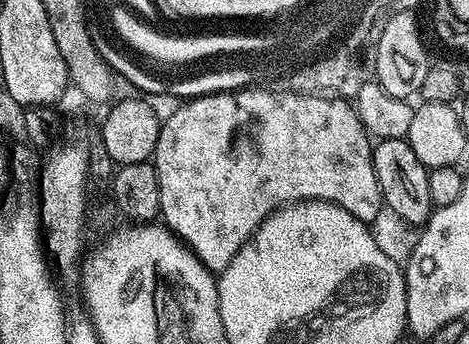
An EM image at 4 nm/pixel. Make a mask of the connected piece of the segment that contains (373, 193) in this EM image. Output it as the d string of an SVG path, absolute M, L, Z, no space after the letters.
M245 88L232 90L219 94L208 94L202 97L191 97L186 100L175 114L165 115L162 122L162 131L158 134L158 143L154 149L153 164L160 180L160 218L165 225L169 226L194 254L212 272L220 272L226 267L232 256L246 243L251 234L258 229L259 223L283 204L291 202L305 202L317 200L319 202L331 202L356 216L367 224L374 224L378 213L383 213L384 203L380 184L376 180L376 172L372 164L372 138L366 133L365 127L358 118L355 107L349 101L342 98L317 98L308 93L274 90L252 90Z

